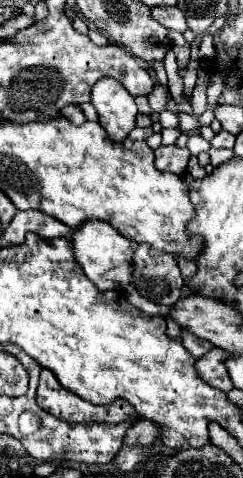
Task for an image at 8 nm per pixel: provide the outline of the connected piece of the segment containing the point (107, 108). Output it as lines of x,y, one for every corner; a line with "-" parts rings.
100,79
96,81
96,85
92,87
92,105
98,113
98,123
104,127
104,131
108,133
108,137
112,141
124,141
128,137
128,133
136,127
134,119
138,115
134,97
124,89
124,85
120,85
120,81
116,79

